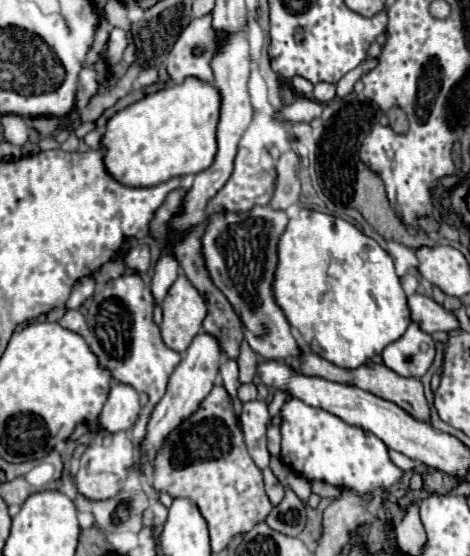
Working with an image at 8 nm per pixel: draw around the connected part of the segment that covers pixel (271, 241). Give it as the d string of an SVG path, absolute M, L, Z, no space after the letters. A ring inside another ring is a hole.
M255 206L249 212L219 212L209 218L203 236L203 256L211 280L227 296L233 310L241 318L245 340L265 360L299 360L301 348L291 326L273 296L273 276L277 270L277 244L287 228L285 210Z

